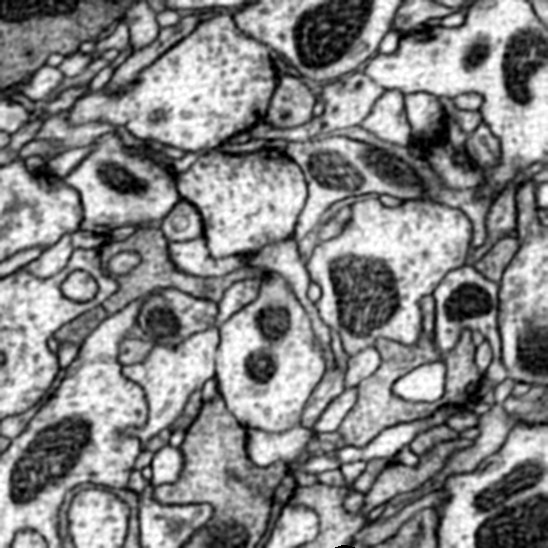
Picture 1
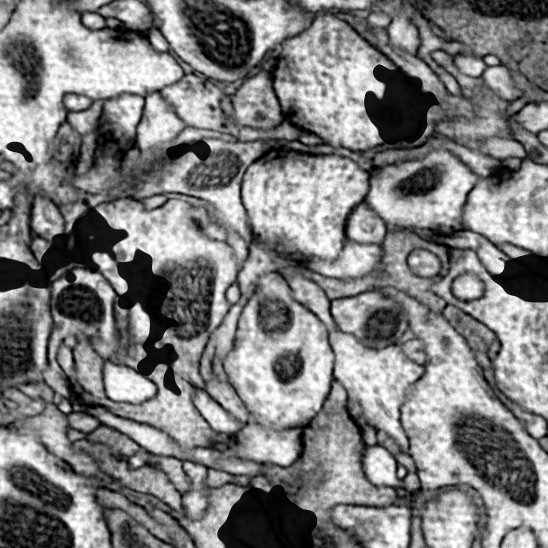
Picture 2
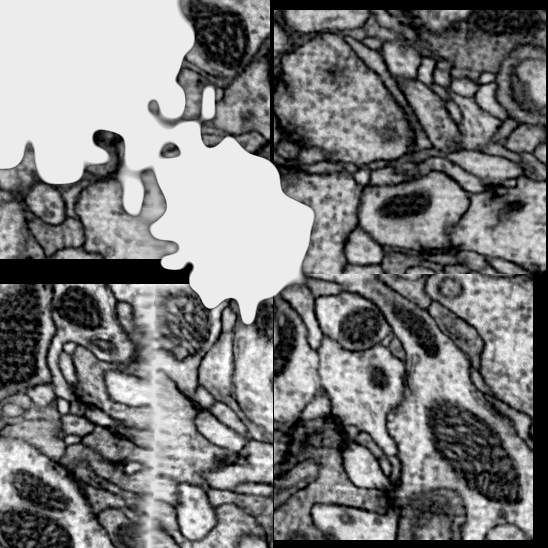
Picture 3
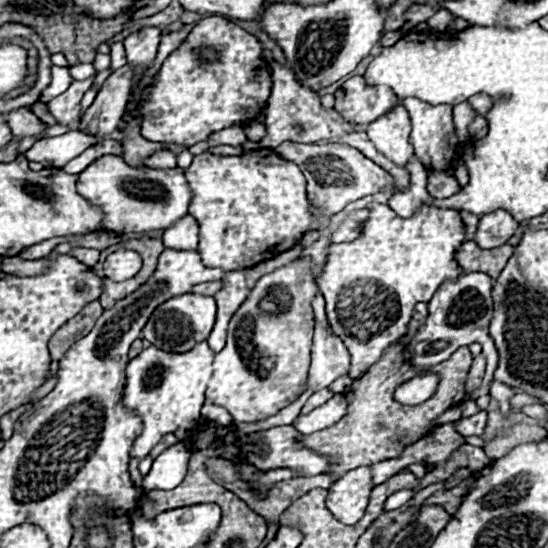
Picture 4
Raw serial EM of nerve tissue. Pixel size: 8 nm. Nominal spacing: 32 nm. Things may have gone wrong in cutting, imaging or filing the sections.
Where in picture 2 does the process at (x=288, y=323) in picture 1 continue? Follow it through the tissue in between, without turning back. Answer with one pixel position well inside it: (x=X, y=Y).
(x=281, y=364)

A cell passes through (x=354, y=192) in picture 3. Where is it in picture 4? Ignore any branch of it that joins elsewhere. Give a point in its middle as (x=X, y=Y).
(x=251, y=207)

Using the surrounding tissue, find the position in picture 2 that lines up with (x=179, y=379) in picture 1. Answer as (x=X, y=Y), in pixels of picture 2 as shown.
(x=368, y=379)

